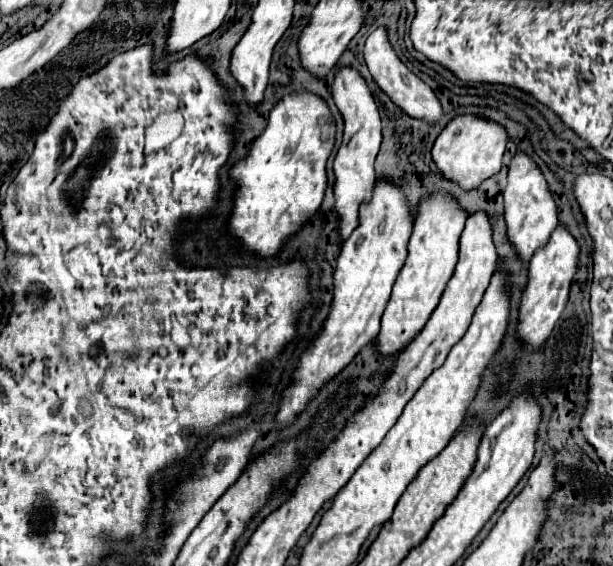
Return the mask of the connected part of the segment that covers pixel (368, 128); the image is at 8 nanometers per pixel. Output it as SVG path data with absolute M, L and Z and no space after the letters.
M337 66L335 68L335 76L331 82L331 94L333 94L335 106L343 114L343 122L345 122L343 142L341 142L337 158L333 162L335 212L341 218L341 238L345 240L359 224L359 204L365 202L365 198L369 198L371 188L373 188L375 156L377 156L379 144L381 144L381 118L379 118L377 104L367 88L367 82L351 66Z

